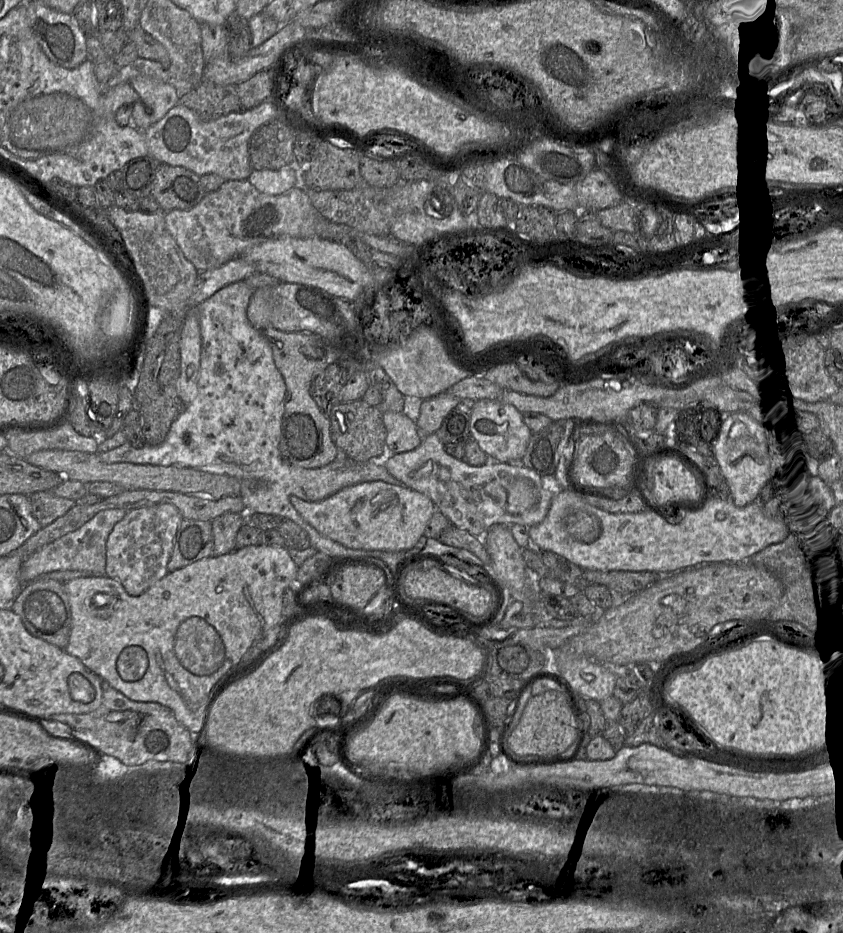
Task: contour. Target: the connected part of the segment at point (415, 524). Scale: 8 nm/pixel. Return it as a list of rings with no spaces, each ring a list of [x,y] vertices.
[[[382,481],[355,484],[317,502],[307,502],[296,496],[291,496],[290,502],[319,533],[345,547],[391,552],[411,550],[424,535],[427,523],[437,510],[426,495]]]

